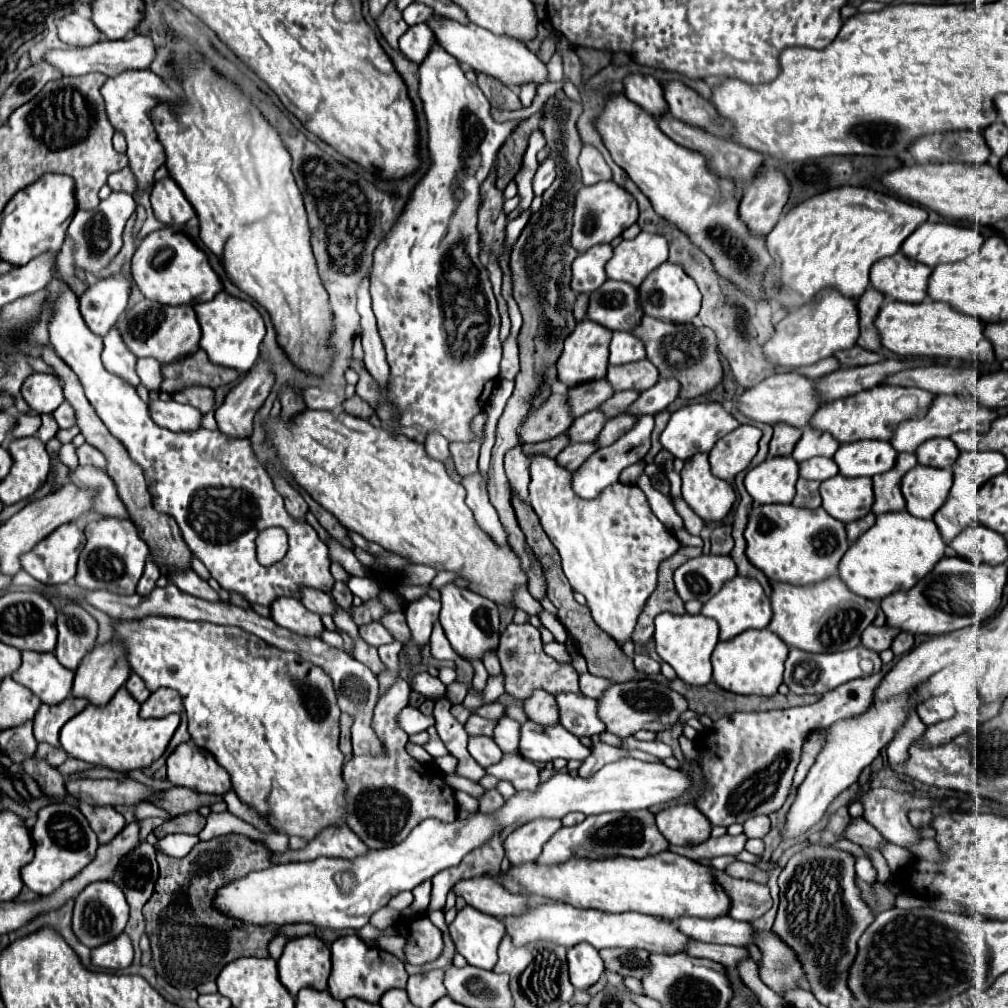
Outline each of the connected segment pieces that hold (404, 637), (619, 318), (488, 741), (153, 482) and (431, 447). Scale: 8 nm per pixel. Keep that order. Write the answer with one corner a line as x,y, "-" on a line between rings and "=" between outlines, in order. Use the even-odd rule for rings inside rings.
387,612
381,618
381,624
387,626
387,630
393,634
395,640
399,640
401,644
407,644
411,640
411,630
405,622
405,614
403,612
=
607,280
599,290
591,292
587,316
609,330
635,330
643,318
637,288
627,282
=
469,736
469,754
477,760
477,764
481,764
483,768
497,764
503,756
501,748
495,744
493,738
487,736
=
69,288
55,300
49,334
57,356
77,374
97,416
143,470
153,508
175,518
185,544
207,566
221,588
239,592
247,602
261,606
271,606
281,596
301,598
303,588
331,594
335,580
329,572
331,562
325,542
319,540
309,524
297,524
287,514
283,498
257,462
249,438
229,438
219,430
205,428
197,432
171,432
157,426
137,392
103,368
103,340
87,330
79,314
79,300
-
269,526
279,526
287,532
289,550
283,560
263,568
255,556
255,538
=
429,434
427,442
425,442
425,450
427,450
427,454
429,454
431,458
435,458
435,460
439,460
439,462
443,462
443,464
451,458
449,442
447,442
443,436
439,436
439,434

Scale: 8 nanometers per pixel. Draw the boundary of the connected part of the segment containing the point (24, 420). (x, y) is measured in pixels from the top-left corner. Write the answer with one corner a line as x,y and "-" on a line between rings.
21,414
17,418
17,426
13,430
13,438
23,438
23,436
33,436
37,434
41,426
41,416
39,414

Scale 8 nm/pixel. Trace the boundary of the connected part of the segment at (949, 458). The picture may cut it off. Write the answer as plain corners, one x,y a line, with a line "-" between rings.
933,438
923,442
917,450
915,456
919,464
923,466
933,466
933,468
951,468
953,462
959,456
957,446
949,438

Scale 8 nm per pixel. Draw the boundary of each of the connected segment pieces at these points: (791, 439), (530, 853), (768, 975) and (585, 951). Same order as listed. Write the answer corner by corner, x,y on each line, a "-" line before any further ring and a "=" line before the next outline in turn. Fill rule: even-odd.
783,422
773,426
769,456
789,456
793,452
793,448
795,448
795,442
799,440
799,434
801,434
799,428
783,424
=
537,818
535,822
527,822
521,828
513,830
505,842
505,856
511,866
521,866
525,862
535,862
539,858
543,844
551,838
555,830
559,830
561,820
557,818
=
771,930
763,932
763,936
763,946
759,946
763,952
763,966
759,970
759,976
771,990
783,994
783,988
795,988
795,980
803,976
801,964
795,958
795,952
783,942
777,942
=
587,942
567,950
567,964
569,964
571,984
577,990
587,990
603,974
603,960
599,952

